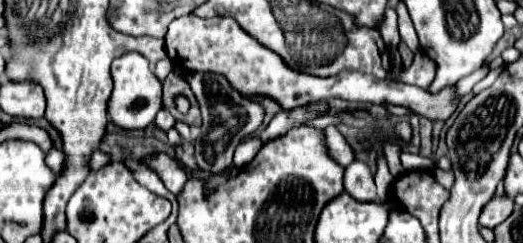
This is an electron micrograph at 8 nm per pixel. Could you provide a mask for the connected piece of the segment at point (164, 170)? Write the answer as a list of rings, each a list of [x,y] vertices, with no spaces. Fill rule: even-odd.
[[[159,153],[159,155],[151,155],[151,157],[147,157],[147,159],[143,159],[143,161],[149,161],[149,165],[153,165],[155,169],[157,169],[157,175],[161,177],[161,181],[165,183],[165,187],[173,193],[173,195],[181,195],[181,191],[183,191],[183,187],[185,187],[185,171],[183,171],[183,167],[175,161],[175,159],[171,159],[169,155],[165,155],[165,153]]]

